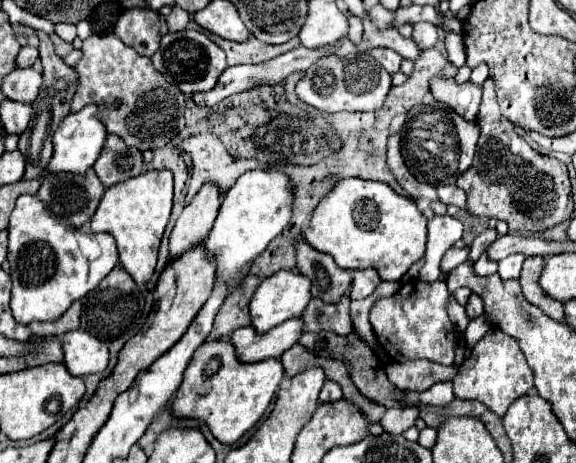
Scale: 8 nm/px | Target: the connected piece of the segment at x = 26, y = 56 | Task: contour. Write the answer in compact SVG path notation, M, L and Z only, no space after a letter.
M22 47L18 57L16 57L16 63L18 63L18 67L32 67L36 59L38 59L38 49L34 49L34 47Z

